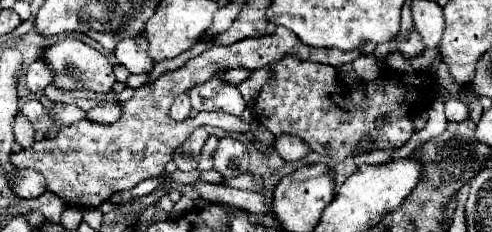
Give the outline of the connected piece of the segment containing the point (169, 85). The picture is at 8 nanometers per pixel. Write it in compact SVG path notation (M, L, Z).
M280 26L276 28L272 36L244 38L240 42L234 42L232 46L212 46L200 56L188 60L180 70L166 72L156 82L136 88L134 96L128 102L124 102L124 114L116 124L104 126L104 124L90 122L90 120L80 120L74 126L62 126L56 138L44 144L44 148L48 148L46 152L48 156L46 160L40 160L40 164L46 164L48 168L36 168L38 172L44 174L48 182L46 190L56 194L70 206L98 208L112 194L132 190L142 180L162 176L164 166L172 160L174 148L178 148L194 128L216 126L232 134L250 132L250 124L246 124L240 116L232 116L232 114L199 112L196 117L188 118L192 110L190 98L188 94L180 94L180 92L188 92L194 84L208 80L220 68L258 70L266 64L274 64L276 60L284 56L296 56L308 62L342 66L342 64L350 64L356 58L364 56L364 52L362 48L356 48L352 52L334 50L334 48L308 48L306 44L300 44L300 40L296 40L296 36L288 32L288 28L280 28Z

